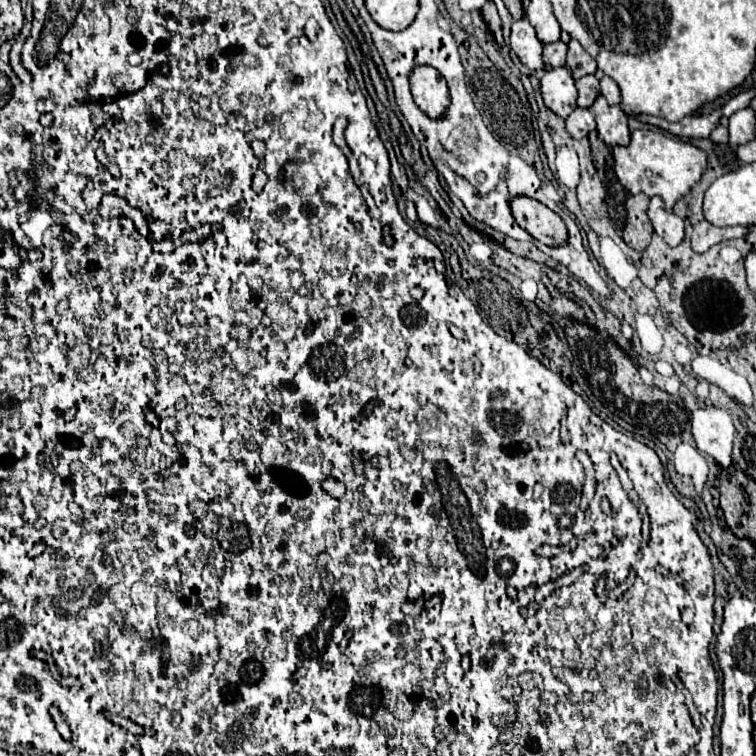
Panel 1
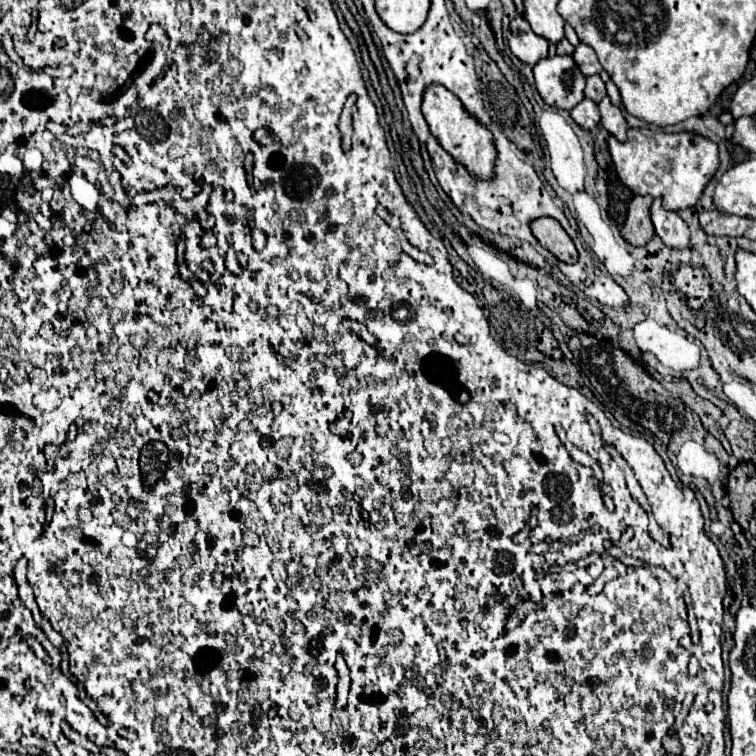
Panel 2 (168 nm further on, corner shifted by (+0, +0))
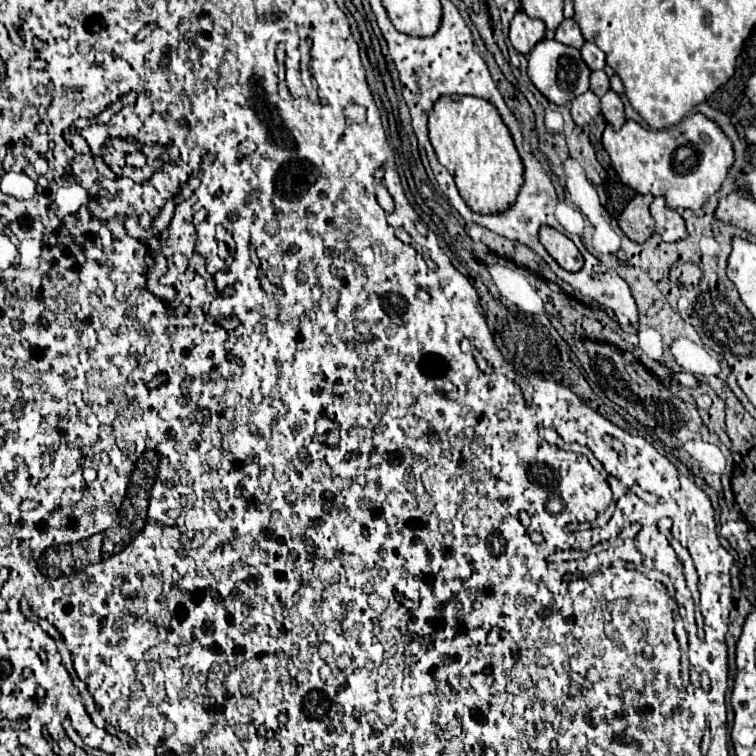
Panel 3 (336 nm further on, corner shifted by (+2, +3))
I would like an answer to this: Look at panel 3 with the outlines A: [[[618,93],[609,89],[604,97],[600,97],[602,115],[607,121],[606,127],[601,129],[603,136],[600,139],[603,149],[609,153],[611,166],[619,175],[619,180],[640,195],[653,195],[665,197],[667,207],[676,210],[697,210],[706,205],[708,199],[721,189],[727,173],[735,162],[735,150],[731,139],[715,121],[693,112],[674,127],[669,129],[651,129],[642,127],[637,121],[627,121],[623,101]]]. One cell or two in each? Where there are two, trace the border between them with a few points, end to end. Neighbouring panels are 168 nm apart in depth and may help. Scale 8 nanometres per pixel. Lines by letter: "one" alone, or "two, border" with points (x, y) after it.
A: two, border (626, 120), (617, 130), (614, 130), (607, 123)

